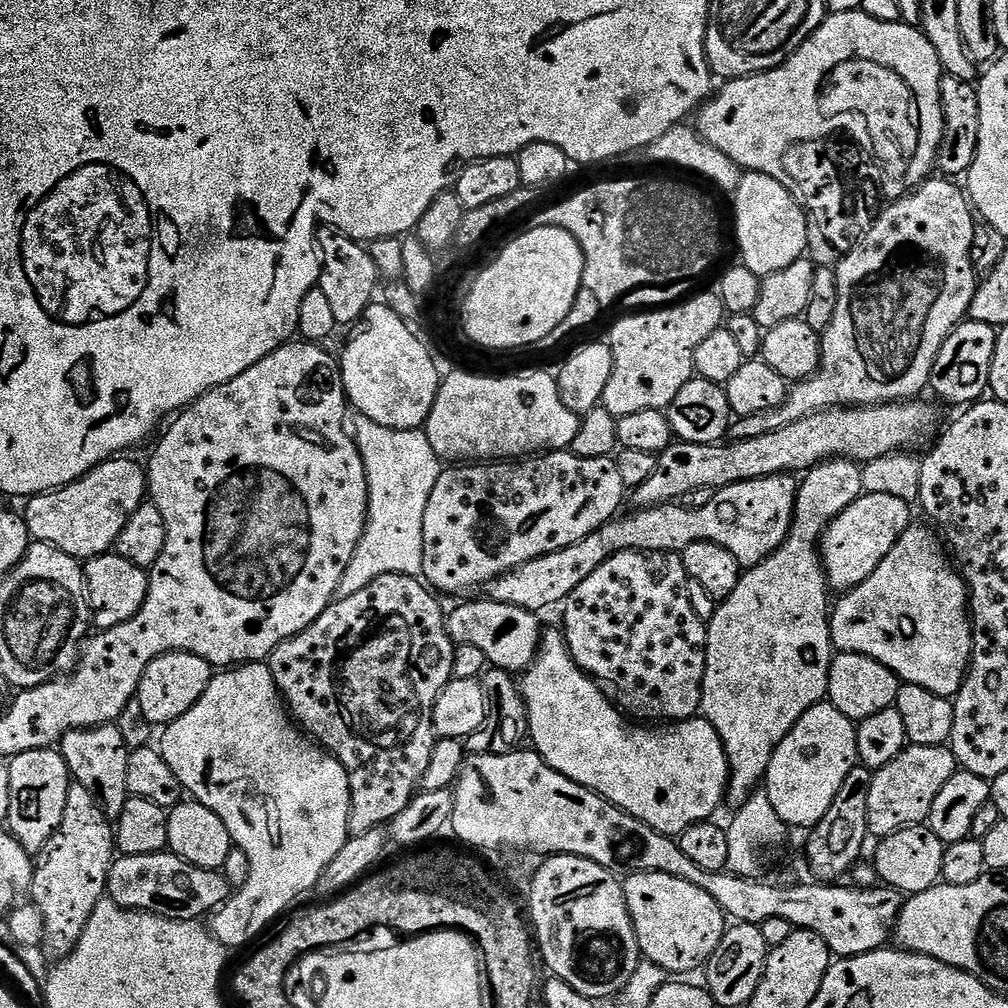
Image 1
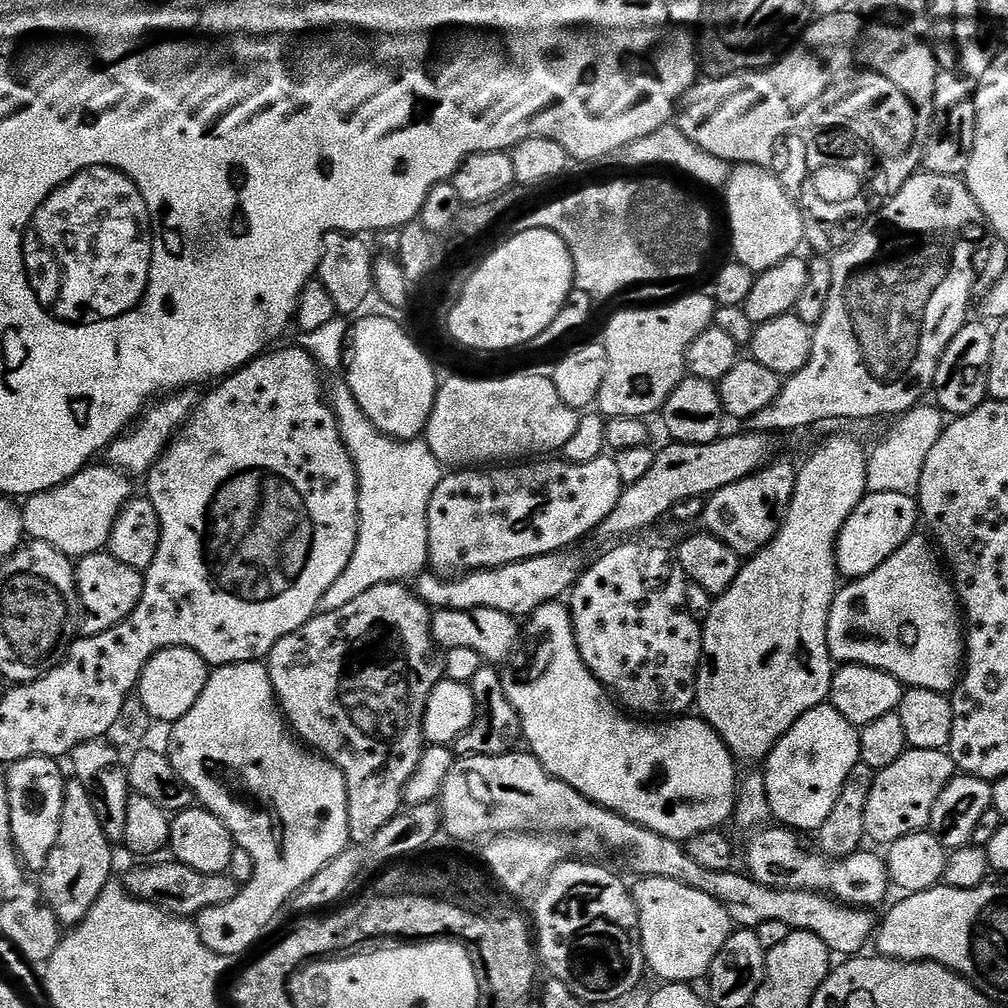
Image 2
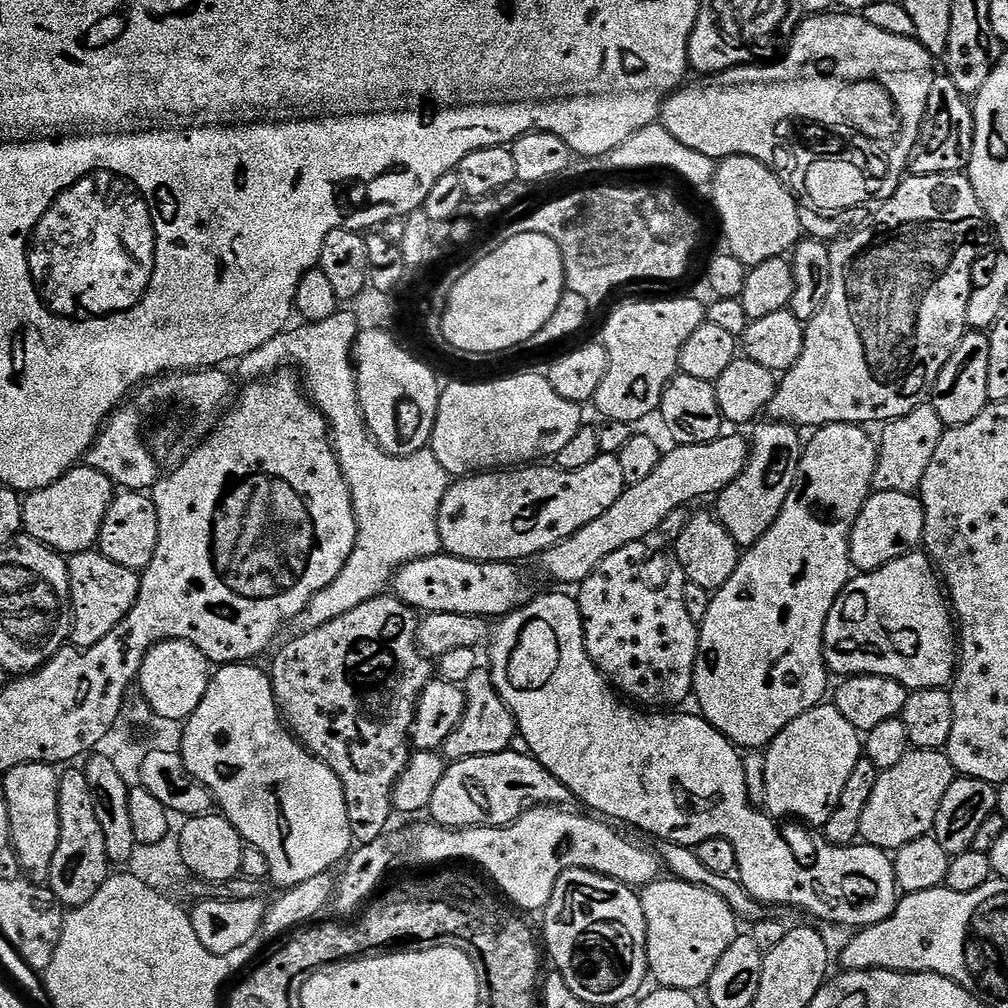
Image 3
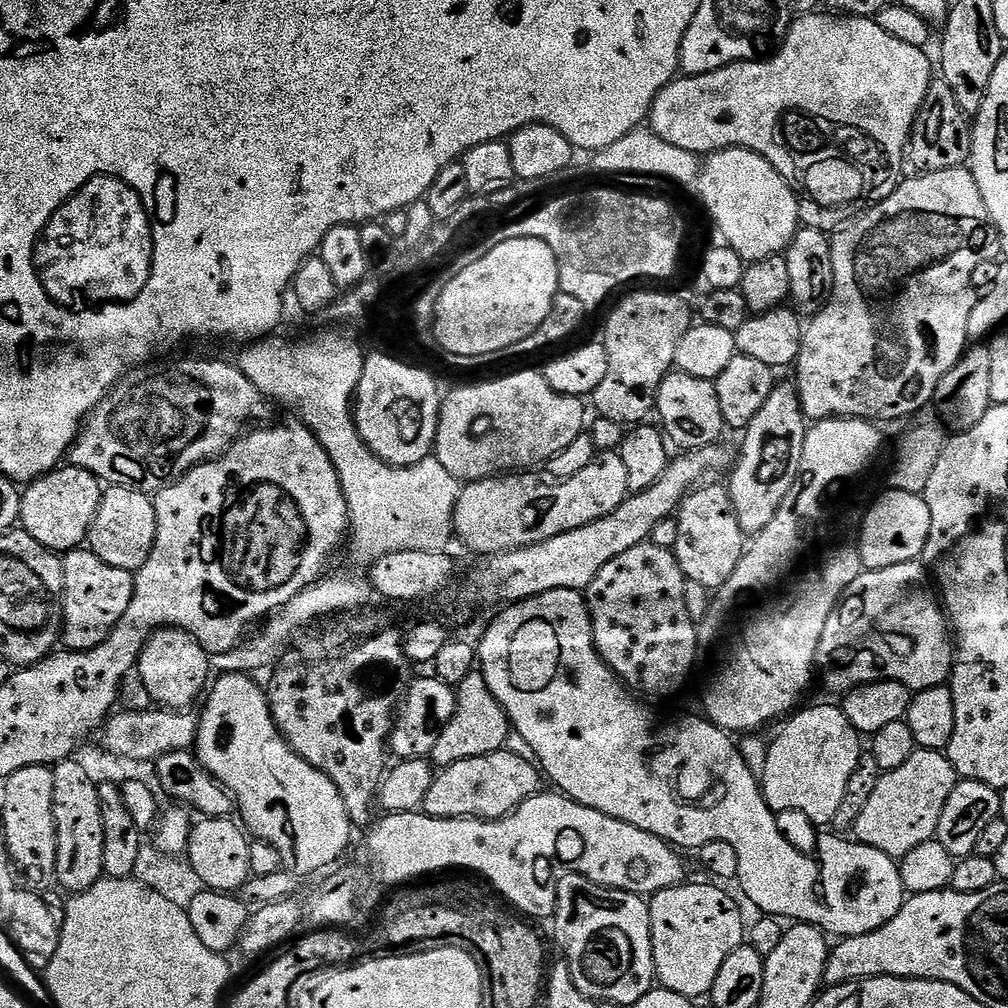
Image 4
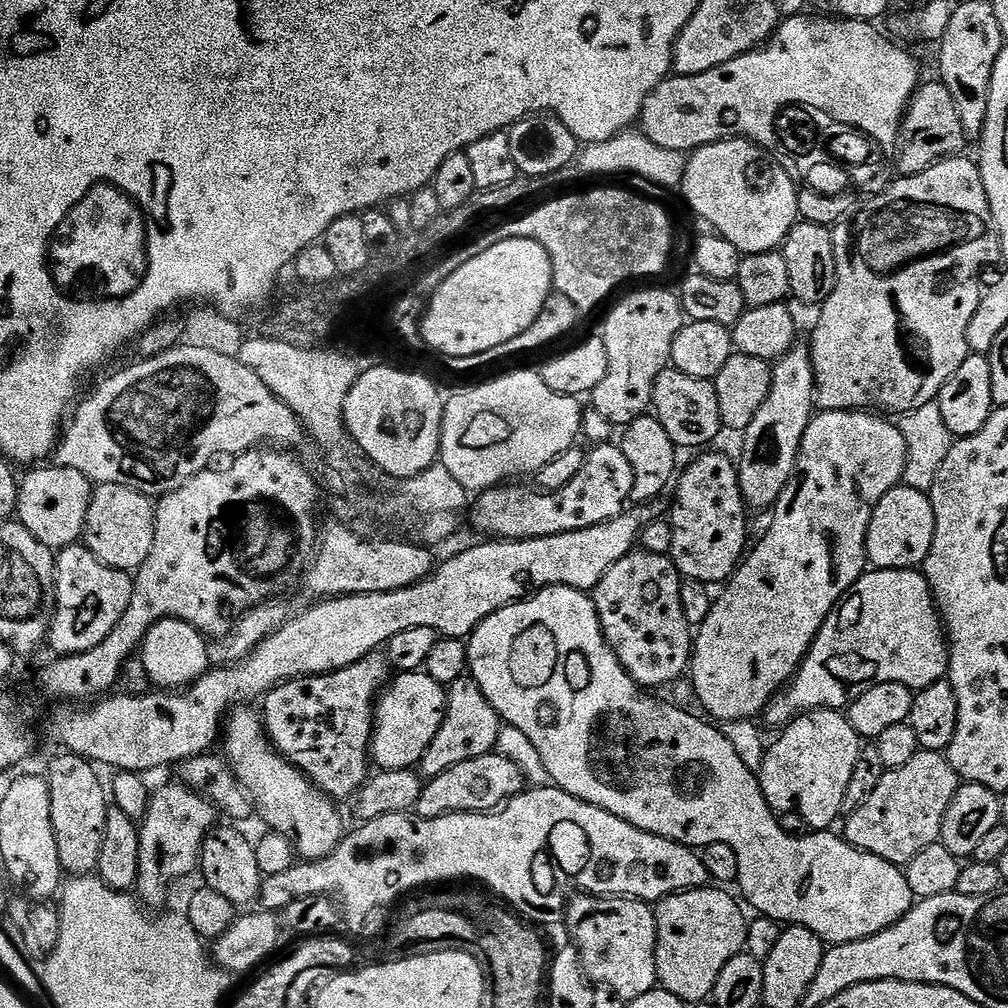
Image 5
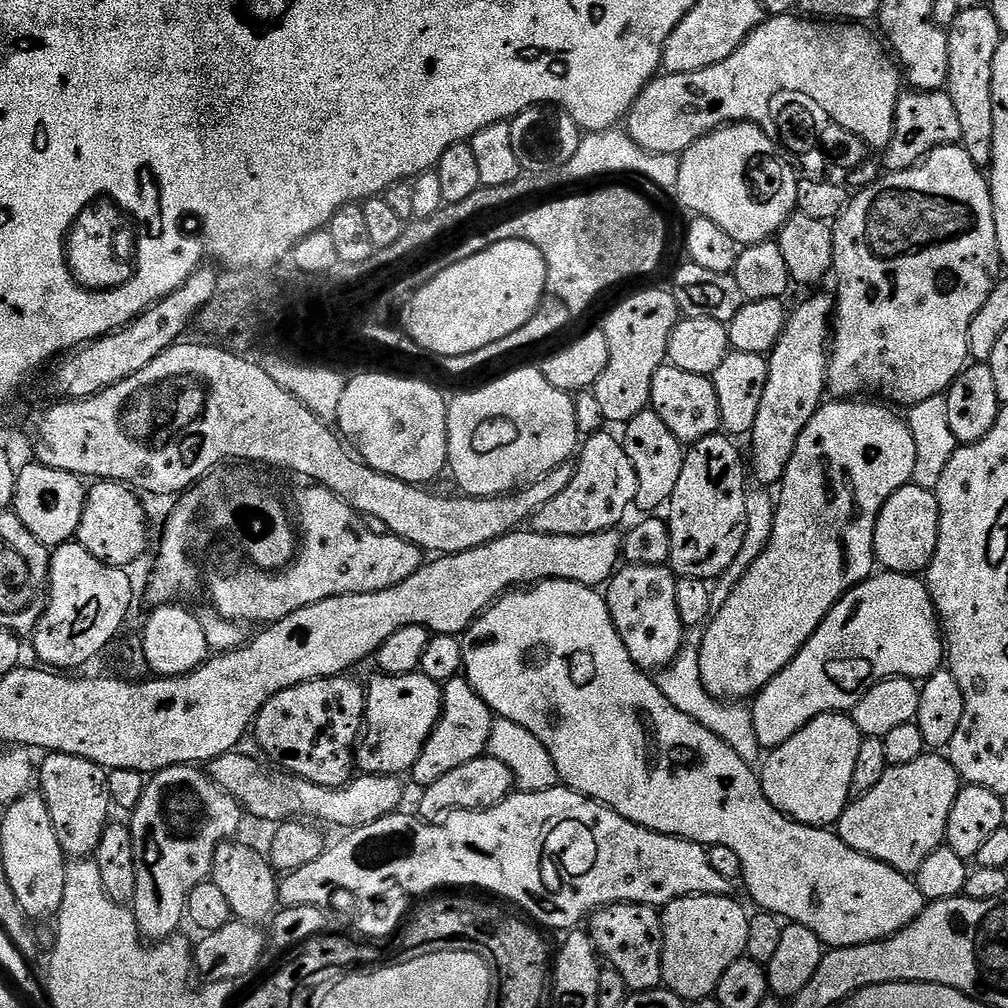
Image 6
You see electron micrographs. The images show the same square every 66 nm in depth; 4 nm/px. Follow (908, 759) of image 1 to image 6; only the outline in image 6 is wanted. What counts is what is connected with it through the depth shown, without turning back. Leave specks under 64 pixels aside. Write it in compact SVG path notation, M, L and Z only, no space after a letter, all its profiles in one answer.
M925 754L914 762L891 765L874 790L855 797L845 808L838 821L840 840L894 870L914 874L933 850L945 843L950 810L961 787L960 775L940 754Z

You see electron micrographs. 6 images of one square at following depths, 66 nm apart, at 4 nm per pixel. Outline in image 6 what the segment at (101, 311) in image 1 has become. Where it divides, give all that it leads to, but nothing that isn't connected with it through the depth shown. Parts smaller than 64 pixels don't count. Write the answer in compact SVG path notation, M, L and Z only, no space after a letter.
M101 198L88 205L66 237L68 268L76 283L94 292L124 284L134 271L137 239L138 232L133 221L111 200Z

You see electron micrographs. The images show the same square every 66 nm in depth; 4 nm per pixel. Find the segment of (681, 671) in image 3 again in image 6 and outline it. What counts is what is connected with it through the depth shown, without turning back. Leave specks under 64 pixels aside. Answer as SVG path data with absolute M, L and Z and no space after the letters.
M628 564L621 567L606 585L610 618L632 661L649 674L667 668L686 643L686 629L682 618L678 618L678 601L674 598L677 579L671 567L663 564Z

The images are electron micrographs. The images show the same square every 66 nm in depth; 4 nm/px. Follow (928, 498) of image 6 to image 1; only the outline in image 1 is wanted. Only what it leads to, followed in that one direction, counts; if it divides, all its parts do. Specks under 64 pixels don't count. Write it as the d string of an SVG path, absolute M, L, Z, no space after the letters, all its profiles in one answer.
M861 494L853 504L846 506L838 518L834 518L824 529L820 537L818 551L824 565L824 575L828 577L829 589L843 594L858 587L894 550L894 542L902 538L902 534L913 523L913 505L902 498L889 494Z

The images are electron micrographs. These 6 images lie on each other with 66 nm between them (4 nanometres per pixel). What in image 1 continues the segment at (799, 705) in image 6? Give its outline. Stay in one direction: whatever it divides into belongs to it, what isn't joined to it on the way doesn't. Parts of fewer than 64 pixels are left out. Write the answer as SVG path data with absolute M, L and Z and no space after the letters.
M919 522L909 526L902 538L894 542L894 550L882 558L874 574L870 574L870 578L858 587L843 593L837 604L835 601L830 612L832 646L841 652L862 654L882 662L882 666L889 668L905 684L922 686L934 694L952 698L964 685L972 662L968 590L959 571L950 563L945 545L938 539L937 533L928 528L923 528Z

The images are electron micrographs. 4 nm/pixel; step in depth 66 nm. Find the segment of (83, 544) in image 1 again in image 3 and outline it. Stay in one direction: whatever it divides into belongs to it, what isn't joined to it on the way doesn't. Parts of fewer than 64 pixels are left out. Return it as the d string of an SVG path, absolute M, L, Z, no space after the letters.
M87 466L74 467L58 482L23 497L23 531L61 554L89 551L100 539L100 527L113 495L114 485L107 474Z

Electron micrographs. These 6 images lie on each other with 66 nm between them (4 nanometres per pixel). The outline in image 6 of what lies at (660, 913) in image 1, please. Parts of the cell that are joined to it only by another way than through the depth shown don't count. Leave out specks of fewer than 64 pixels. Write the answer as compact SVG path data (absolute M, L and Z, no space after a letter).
M683 896L677 900L671 900L669 904L663 905L660 925L662 926L662 984L667 991L673 992L685 1002L695 1002L697 1000L709 999L715 993L718 982L722 978L722 974L726 970L730 970L730 966L734 966L734 962L741 959L746 953L746 930L748 929L749 913L744 913L742 905L732 896Z

